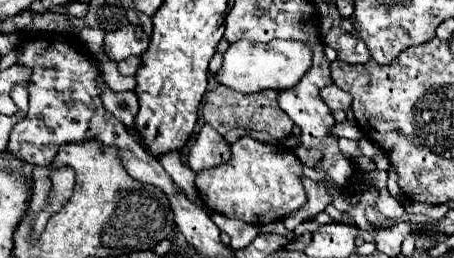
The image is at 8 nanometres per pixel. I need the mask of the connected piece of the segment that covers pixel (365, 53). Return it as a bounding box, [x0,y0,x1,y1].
[337,38,371,64]

